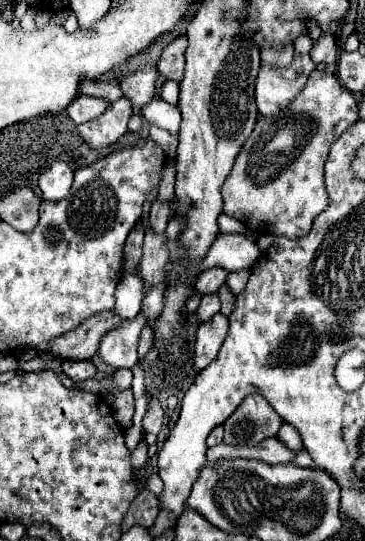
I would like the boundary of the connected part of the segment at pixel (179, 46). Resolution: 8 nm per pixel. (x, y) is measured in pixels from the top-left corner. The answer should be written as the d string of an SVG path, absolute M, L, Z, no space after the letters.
M178 36L168 44L160 56L158 70L164 72L164 78L180 82L184 76L184 52L186 52L186 36Z

